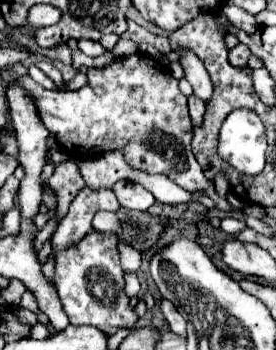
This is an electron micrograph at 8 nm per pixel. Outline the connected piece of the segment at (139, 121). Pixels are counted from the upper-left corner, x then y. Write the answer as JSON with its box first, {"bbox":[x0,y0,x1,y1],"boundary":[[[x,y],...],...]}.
{"bbox":[21,54,227,210],"boundary":[[[131,54],[115,58],[111,64],[101,68],[89,68],[87,72],[87,84],[75,92],[51,92],[43,90],[39,84],[31,82],[29,76],[21,78],[21,84],[37,98],[37,108],[41,114],[43,124],[49,132],[59,136],[59,144],[73,154],[73,146],[79,154],[101,154],[109,150],[121,150],[125,152],[125,160],[133,170],[147,172],[147,174],[165,174],[175,184],[179,184],[187,192],[203,190],[211,196],[215,206],[219,210],[225,210],[227,202],[215,192],[215,184],[211,184],[199,162],[195,160],[191,152],[191,138],[193,138],[193,126],[187,110],[187,98],[179,90],[179,82],[171,76],[167,66],[161,66],[157,60],[145,56],[145,54]]]}

